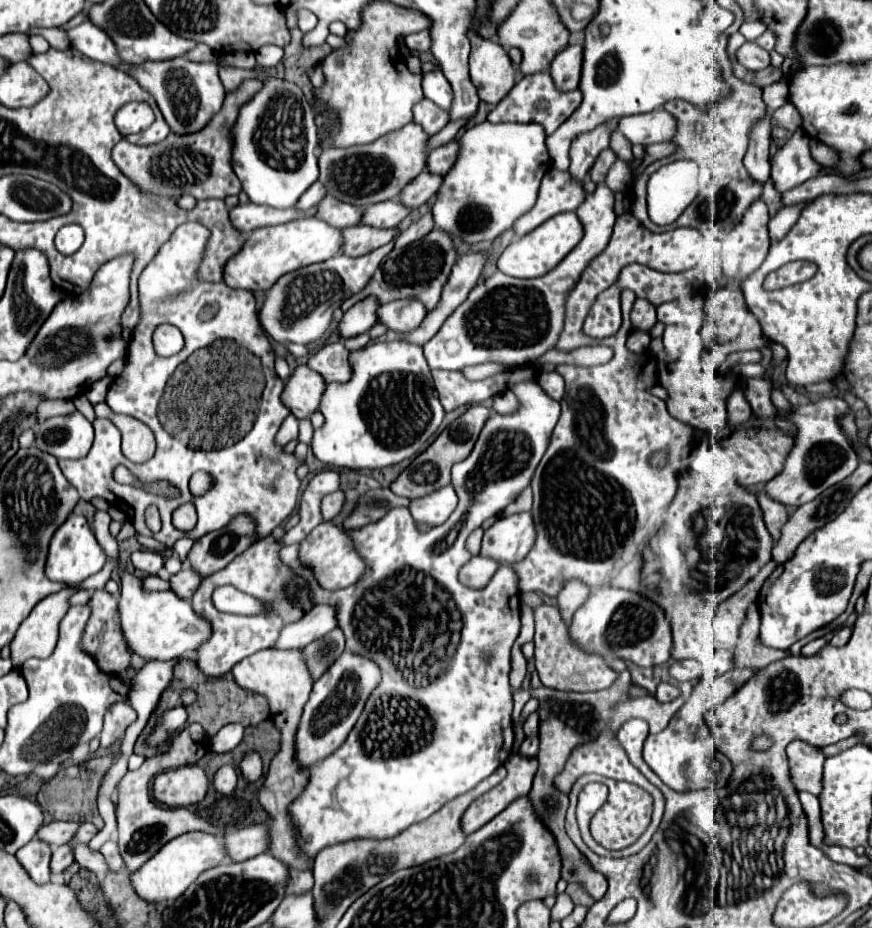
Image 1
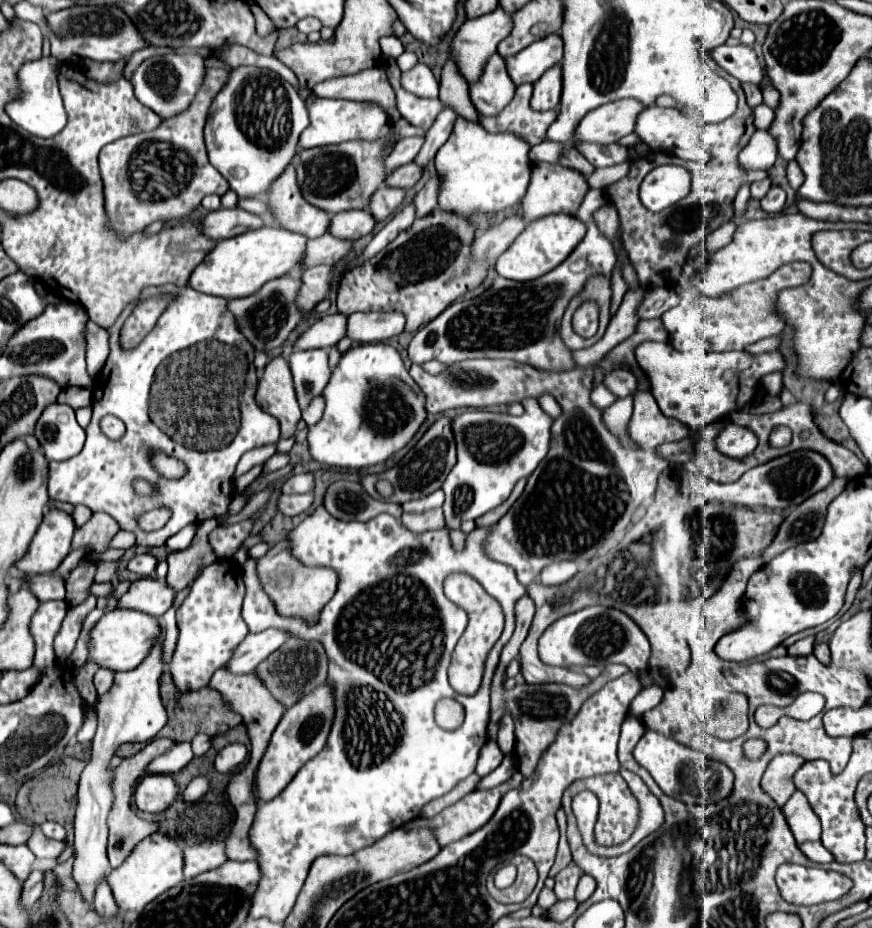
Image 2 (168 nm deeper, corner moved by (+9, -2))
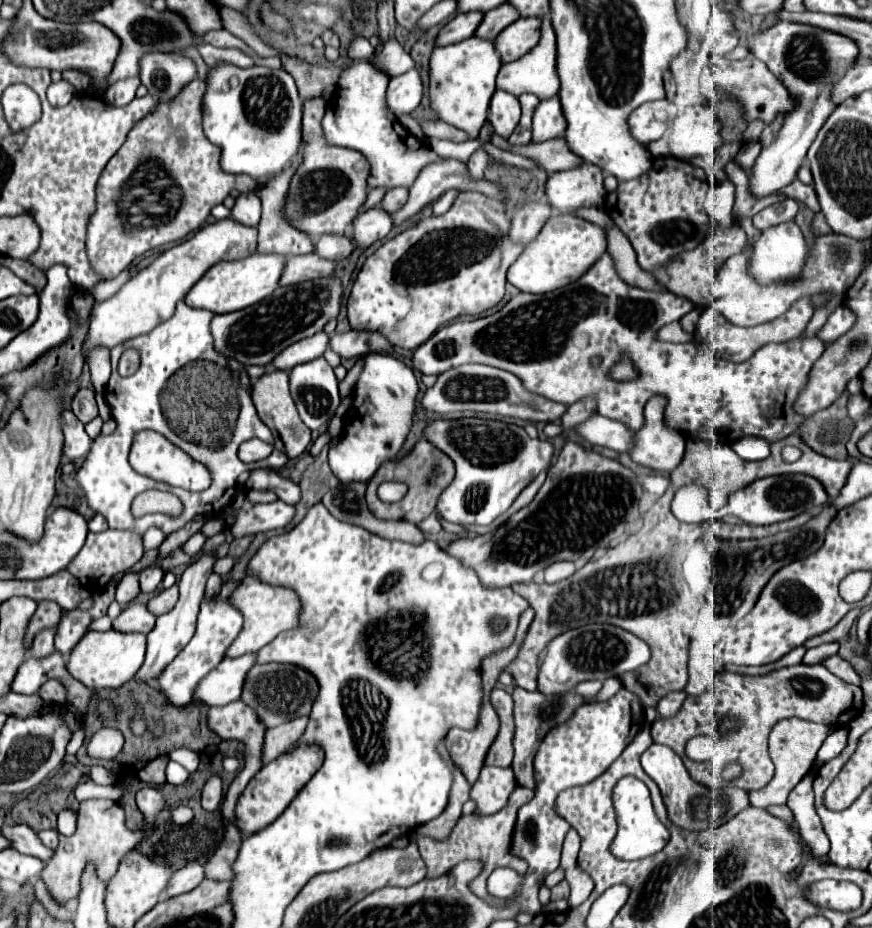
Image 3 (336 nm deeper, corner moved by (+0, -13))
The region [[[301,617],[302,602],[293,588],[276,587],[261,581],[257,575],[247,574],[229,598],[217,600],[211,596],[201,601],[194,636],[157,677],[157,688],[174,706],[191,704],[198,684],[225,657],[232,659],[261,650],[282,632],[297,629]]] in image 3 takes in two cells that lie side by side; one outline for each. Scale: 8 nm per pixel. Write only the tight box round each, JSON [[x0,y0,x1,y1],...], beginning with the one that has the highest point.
[[226,575,302,659],[157,596,244,707]]

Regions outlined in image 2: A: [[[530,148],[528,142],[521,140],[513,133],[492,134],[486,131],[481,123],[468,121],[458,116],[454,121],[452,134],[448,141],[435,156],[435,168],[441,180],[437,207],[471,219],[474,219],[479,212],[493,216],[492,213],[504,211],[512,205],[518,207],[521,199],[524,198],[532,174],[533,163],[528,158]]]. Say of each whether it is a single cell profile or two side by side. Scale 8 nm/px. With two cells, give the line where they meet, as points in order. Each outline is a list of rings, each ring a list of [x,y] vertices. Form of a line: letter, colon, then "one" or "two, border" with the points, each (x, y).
A: one

